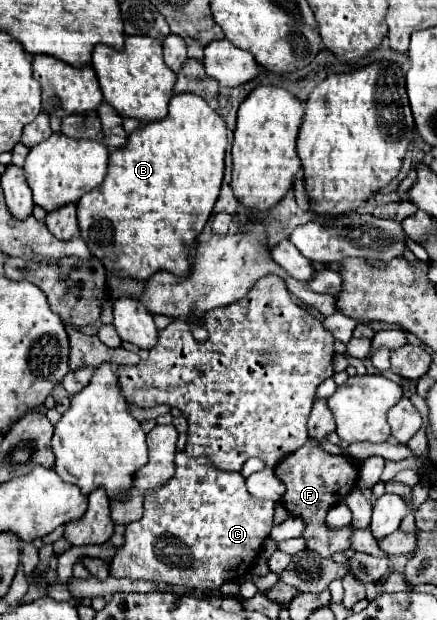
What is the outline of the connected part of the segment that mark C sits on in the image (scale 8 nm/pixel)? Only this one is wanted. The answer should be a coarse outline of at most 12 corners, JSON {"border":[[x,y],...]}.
{"border":[[178,451],[110,577],[202,593],[252,569],[274,503]]}

